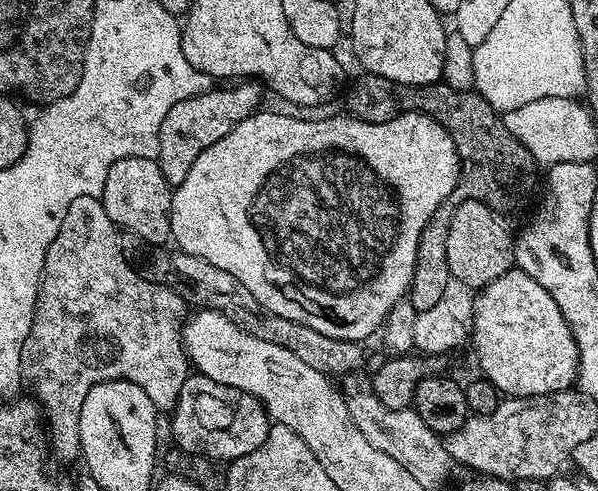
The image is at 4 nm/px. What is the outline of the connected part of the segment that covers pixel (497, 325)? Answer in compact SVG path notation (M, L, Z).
M512 268L508 272L504 272L504 276L500 276L496 280L489 282L488 285L481 287L477 291L477 294L478 299L474 302L474 332L472 328L472 342L474 338L474 350L478 353L478 366L483 370L479 371L481 371L486 380L495 386L499 395L512 398L535 398L536 396L551 394L557 390L569 390L575 385L578 377L578 345L568 328L568 324L564 320L564 316L560 312L560 308L556 304L556 300L552 300L552 296L548 296L548 292L544 292L544 288L540 288L540 284L536 284L536 280L532 280L532 276L528 276L523 270Z

